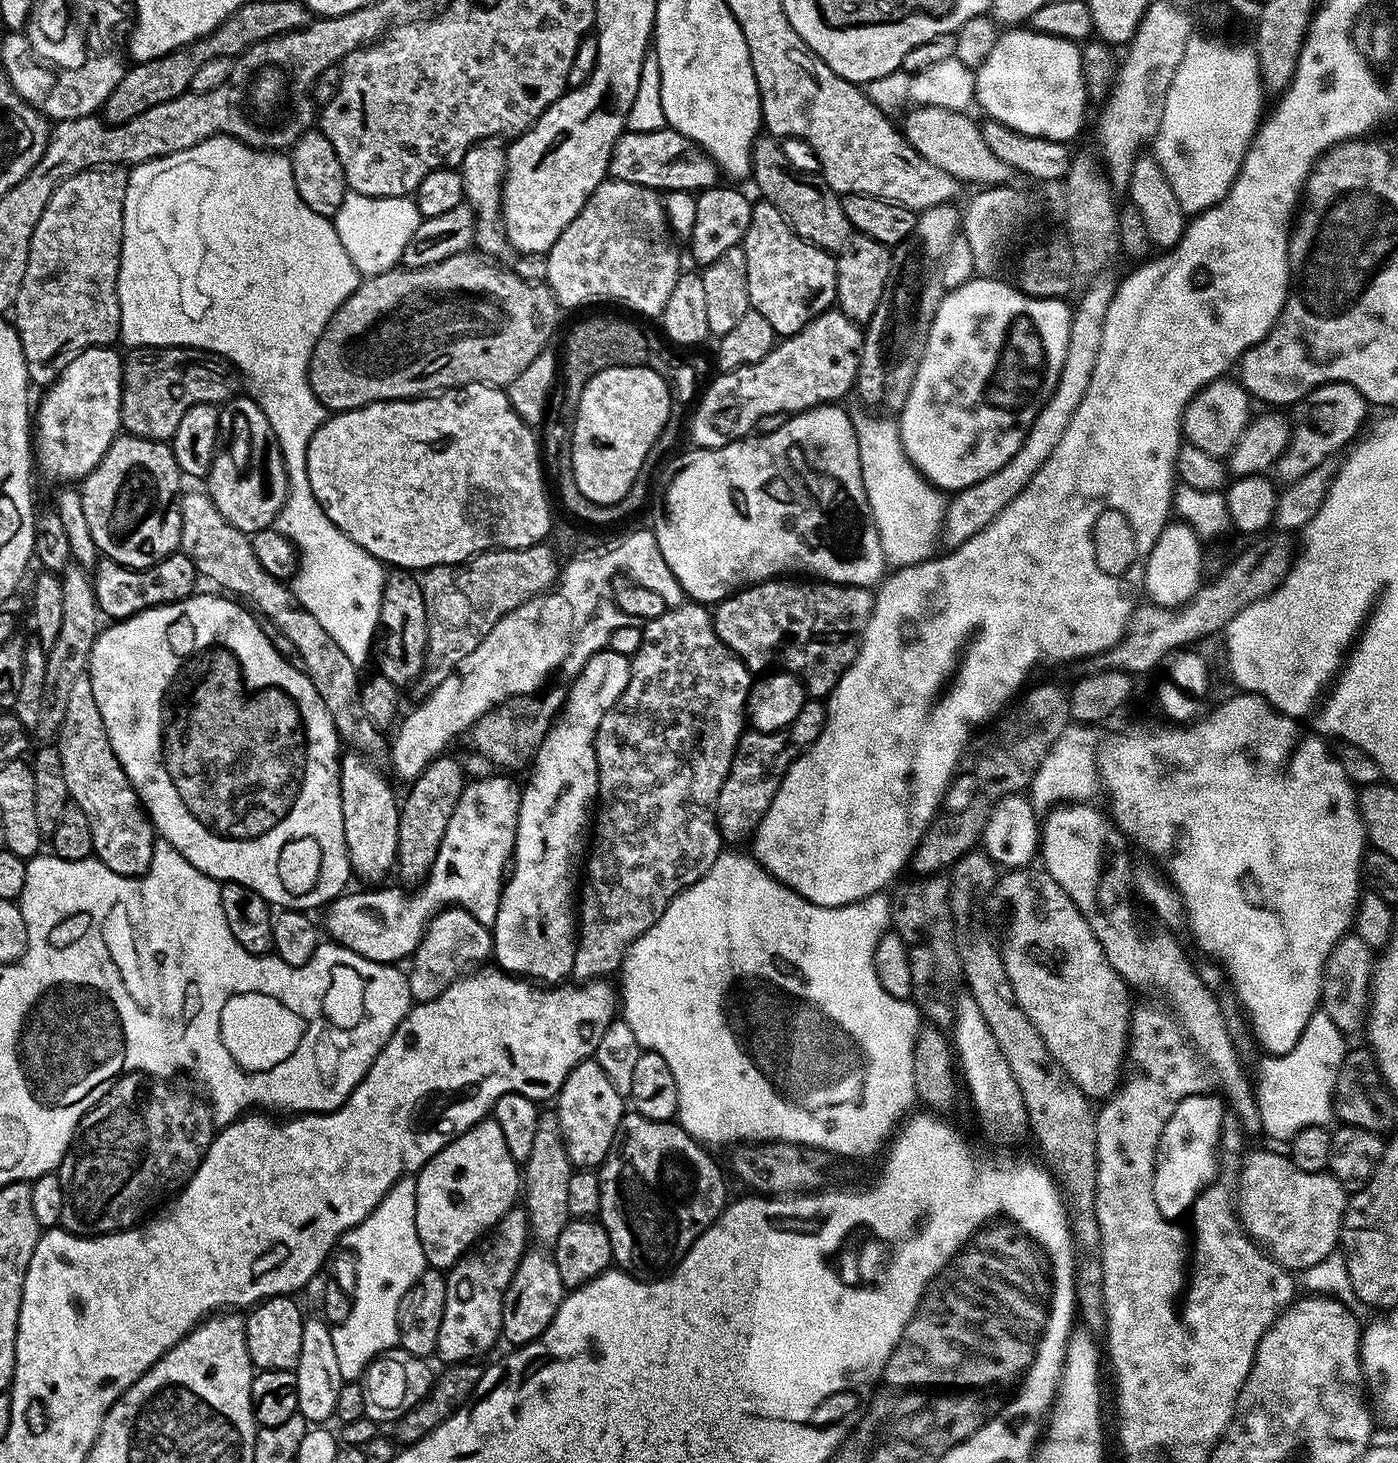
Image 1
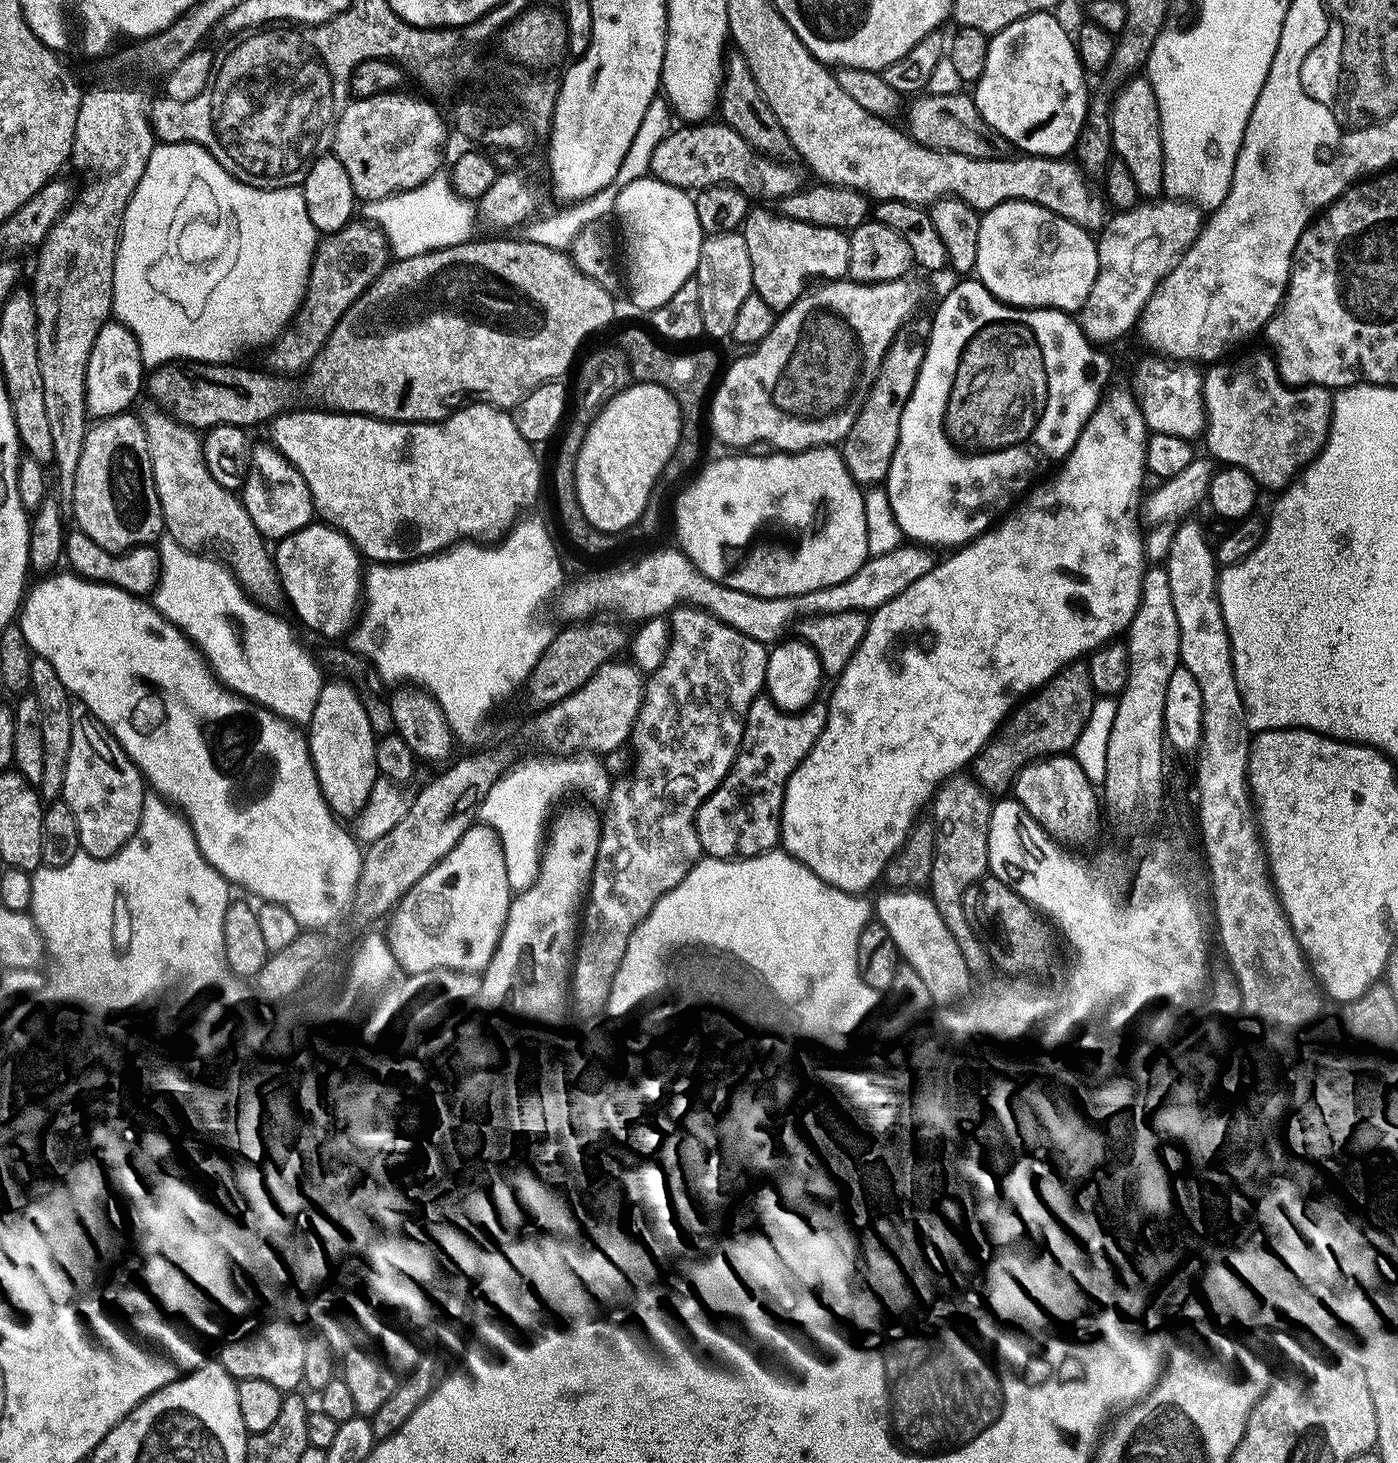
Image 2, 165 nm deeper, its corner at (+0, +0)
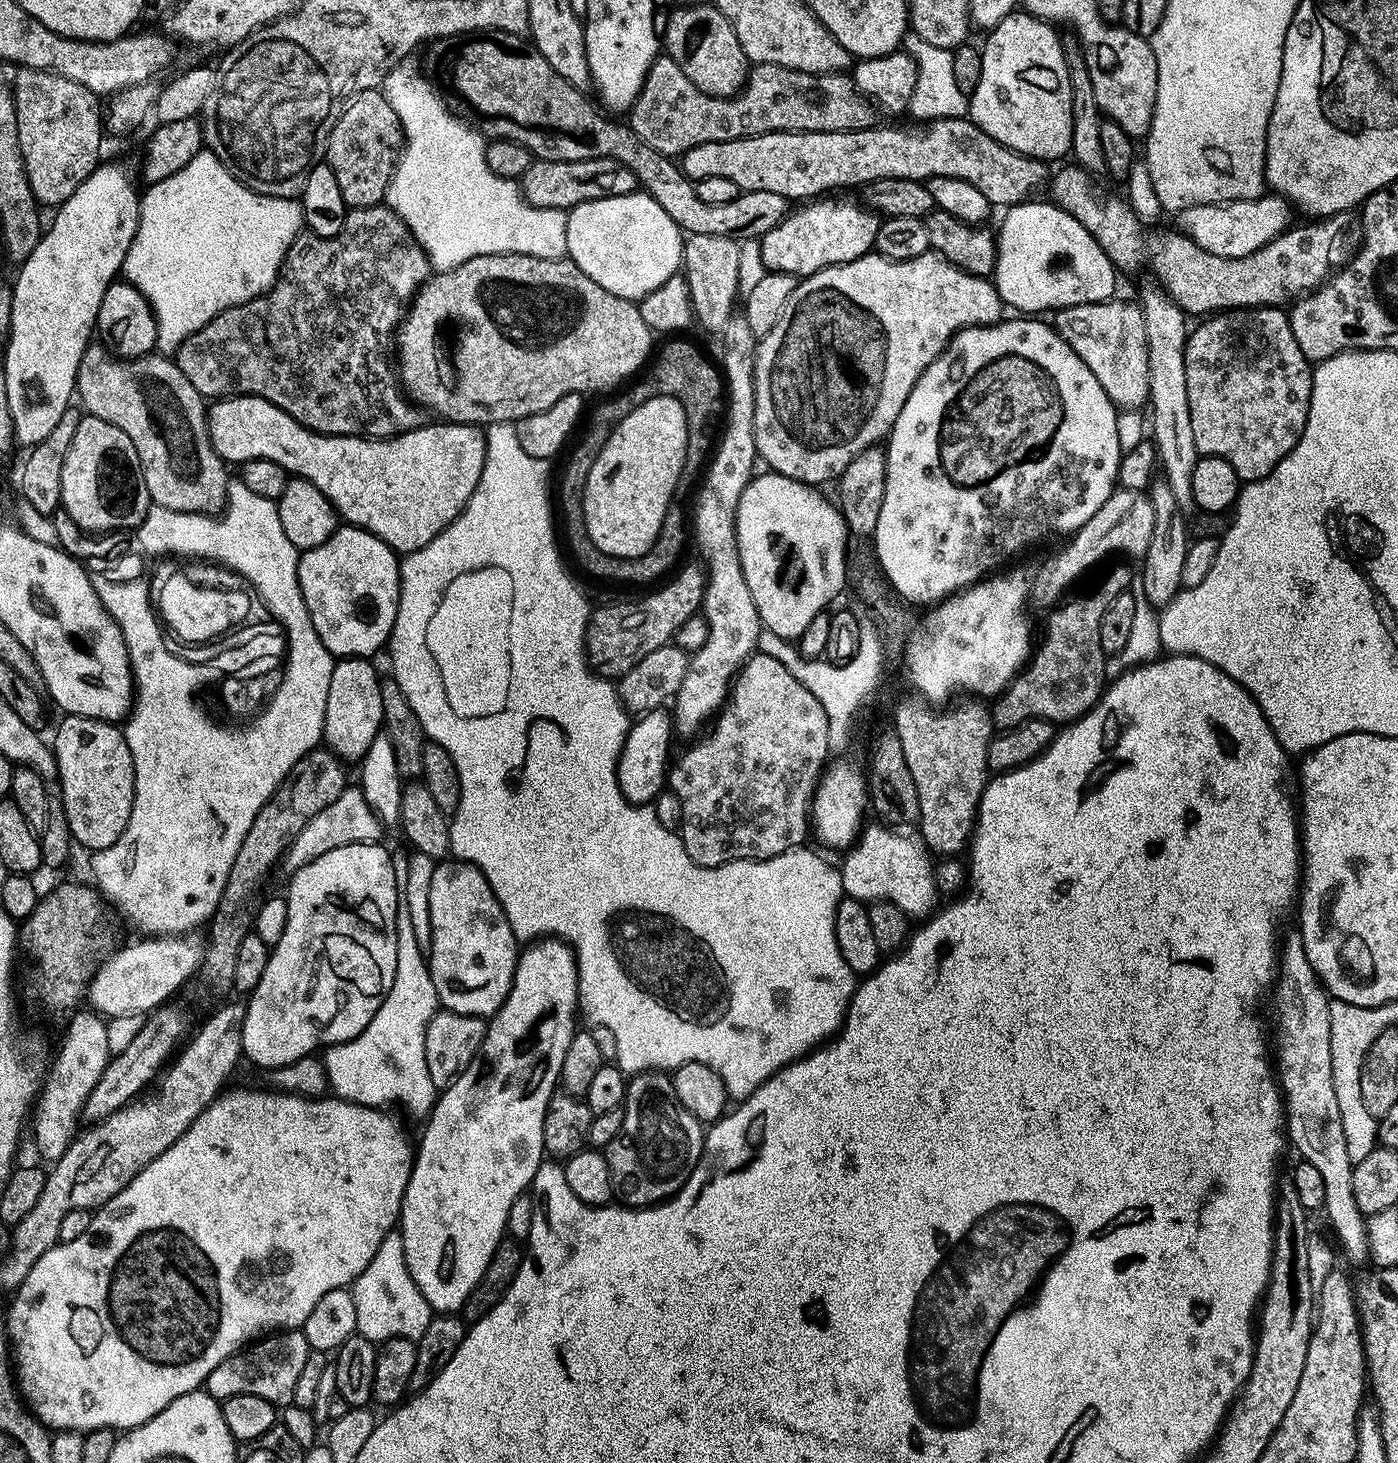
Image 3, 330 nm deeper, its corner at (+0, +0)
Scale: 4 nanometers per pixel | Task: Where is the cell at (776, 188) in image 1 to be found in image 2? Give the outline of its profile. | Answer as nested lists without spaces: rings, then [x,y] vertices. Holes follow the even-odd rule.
[[[735,50],[729,51],[726,56],[718,116],[723,123],[729,124],[735,132],[742,134],[742,138],[746,138],[746,142],[763,156],[788,158],[793,155],[792,143],[786,130],[782,130],[782,122],[774,118],[774,110],[770,110],[766,98],[762,98],[762,90],[758,90],[758,82],[754,82],[750,66],[746,66],[746,58],[742,58],[742,54]]]

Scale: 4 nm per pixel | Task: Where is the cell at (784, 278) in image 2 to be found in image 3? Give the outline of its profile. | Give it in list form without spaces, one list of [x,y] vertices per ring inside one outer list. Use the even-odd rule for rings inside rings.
[[[820,198],[797,207],[800,208],[797,212],[795,209],[781,224],[759,237],[760,260],[767,271],[803,278],[835,264],[848,264],[873,251],[881,217],[867,207],[855,208],[828,199],[832,198]]]

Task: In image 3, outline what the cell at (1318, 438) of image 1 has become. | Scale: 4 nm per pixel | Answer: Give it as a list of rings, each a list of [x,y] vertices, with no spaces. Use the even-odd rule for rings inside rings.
[[[1283,307],[1279,308],[1245,308],[1243,310],[1224,310],[1219,314],[1209,315],[1207,318],[1201,319],[1197,328],[1193,327],[1188,334],[1188,342],[1184,346],[1184,361],[1186,362],[1186,398],[1190,398],[1190,427],[1194,430],[1194,442],[1196,450],[1200,456],[1217,456],[1226,462],[1230,462],[1230,466],[1234,466],[1234,470],[1238,474],[1241,482],[1251,482],[1253,480],[1261,480],[1266,478],[1266,474],[1270,474],[1274,470],[1274,466],[1278,462],[1282,462],[1282,458],[1286,458],[1286,454],[1290,454],[1290,450],[1294,450],[1296,443],[1300,441],[1302,430],[1308,421],[1308,411],[1310,410],[1310,394],[1312,393],[1312,374],[1314,371],[1313,365],[1306,358],[1306,354],[1302,354],[1302,350],[1298,347],[1298,342],[1294,342],[1294,334],[1288,331],[1288,312]]]

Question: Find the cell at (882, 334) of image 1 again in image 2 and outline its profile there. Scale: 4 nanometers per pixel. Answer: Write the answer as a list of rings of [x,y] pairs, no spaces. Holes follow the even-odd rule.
[[[904,330],[897,335],[888,347],[876,380],[868,389],[862,410],[850,428],[850,434],[842,441],[842,455],[850,478],[861,486],[880,486],[888,479],[890,462],[894,462],[894,450],[898,446],[898,434],[902,426],[902,410],[918,382],[920,367],[924,361],[926,347],[922,336]]]

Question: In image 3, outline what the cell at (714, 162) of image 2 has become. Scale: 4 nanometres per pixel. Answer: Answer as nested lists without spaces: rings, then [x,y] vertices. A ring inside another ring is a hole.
[[[955,116],[954,118],[946,118],[945,120],[934,120],[920,126],[920,129],[912,128],[907,132],[904,128],[879,128],[873,126],[870,128],[855,128],[853,132],[771,132],[770,134],[758,134],[757,136],[747,136],[746,138],[734,138],[730,142],[704,142],[702,146],[694,146],[690,150],[686,150],[683,156],[679,157],[678,167],[689,180],[695,182],[702,178],[730,178],[730,182],[734,182],[734,186],[738,186],[741,192],[753,192],[754,190],[771,190],[773,194],[782,194],[789,202],[804,202],[809,198],[820,198],[831,188],[852,188],[872,184],[876,180],[885,180],[886,178],[910,178],[911,180],[928,181],[930,178],[962,178],[962,182],[970,182],[970,186],[977,188],[982,194],[986,194],[986,198],[993,206],[1011,206],[1013,204],[1025,203],[1040,187],[1045,187],[1046,181],[1050,176],[1050,168],[1045,161],[1038,160],[1034,156],[1023,156],[1021,152],[1015,152],[1012,148],[1005,148],[999,144],[994,138],[990,138],[990,134],[986,134],[971,119]]]

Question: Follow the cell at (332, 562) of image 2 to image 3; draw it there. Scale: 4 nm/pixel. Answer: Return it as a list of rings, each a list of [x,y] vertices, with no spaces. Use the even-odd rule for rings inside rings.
[[[340,526],[322,546],[299,553],[298,586],[322,646],[334,658],[372,658],[392,637],[400,601],[400,560],[386,542],[361,528]]]

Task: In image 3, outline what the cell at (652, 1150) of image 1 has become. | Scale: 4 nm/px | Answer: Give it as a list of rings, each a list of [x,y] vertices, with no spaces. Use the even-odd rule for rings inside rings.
[[[664,1070],[637,1072],[628,1080],[628,1092],[624,1095],[624,1128],[610,1141],[604,1157],[610,1166],[612,1195],[621,1205],[629,1208],[651,1208],[653,1204],[676,1195],[680,1187],[690,1178],[696,1169],[700,1156],[704,1152],[705,1129],[700,1121],[686,1110],[674,1096],[672,1077]]]

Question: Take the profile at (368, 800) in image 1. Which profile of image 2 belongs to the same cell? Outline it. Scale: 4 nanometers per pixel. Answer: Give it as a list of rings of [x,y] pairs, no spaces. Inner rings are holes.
[[[332,678],[321,687],[318,702],[314,706],[312,719],[306,725],[308,753],[312,756],[312,765],[320,783],[322,794],[330,806],[330,810],[338,818],[355,818],[359,816],[370,798],[370,790],[378,778],[376,770],[377,732],[370,726],[370,718],[366,718],[366,706],[361,693],[343,678]]]

